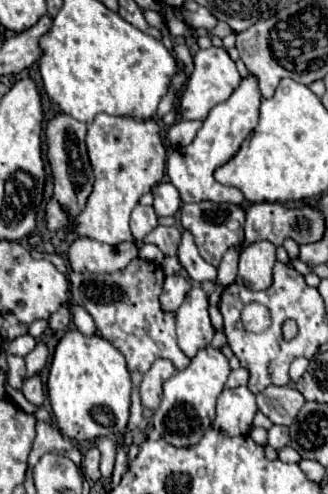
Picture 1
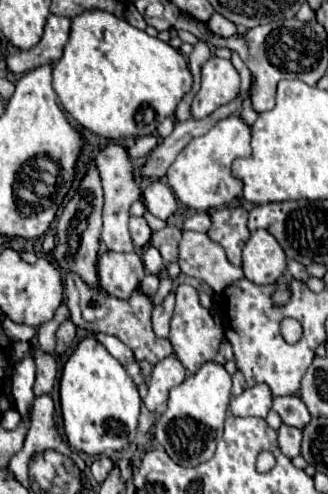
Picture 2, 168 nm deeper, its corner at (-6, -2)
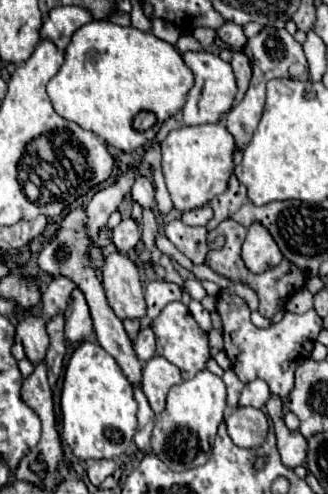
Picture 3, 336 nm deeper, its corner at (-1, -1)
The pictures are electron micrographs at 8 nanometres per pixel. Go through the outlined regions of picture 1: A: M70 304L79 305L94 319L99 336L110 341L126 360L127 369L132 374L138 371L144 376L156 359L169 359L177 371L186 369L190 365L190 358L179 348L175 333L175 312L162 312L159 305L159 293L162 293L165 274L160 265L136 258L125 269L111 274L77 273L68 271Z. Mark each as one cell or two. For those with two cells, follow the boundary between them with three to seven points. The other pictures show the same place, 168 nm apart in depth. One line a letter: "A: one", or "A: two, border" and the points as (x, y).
A: one

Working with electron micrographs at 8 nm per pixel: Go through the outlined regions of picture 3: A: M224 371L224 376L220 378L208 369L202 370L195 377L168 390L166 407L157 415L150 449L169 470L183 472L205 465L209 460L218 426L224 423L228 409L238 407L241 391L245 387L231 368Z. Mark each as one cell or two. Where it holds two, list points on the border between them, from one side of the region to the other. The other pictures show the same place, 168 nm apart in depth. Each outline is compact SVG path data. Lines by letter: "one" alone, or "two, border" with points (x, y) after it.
A: two, border (222, 378), (226, 393), (225, 403), (228, 408)

